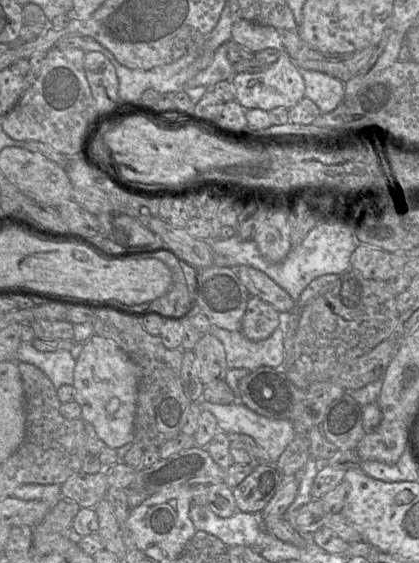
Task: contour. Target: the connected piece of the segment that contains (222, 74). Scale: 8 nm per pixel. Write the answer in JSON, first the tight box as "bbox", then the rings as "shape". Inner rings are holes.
{"bbox":[185,43,234,88],"shape":[[[227,43],[221,45],[213,54],[210,65],[196,74],[187,83],[185,88],[205,86],[212,88],[223,80],[231,80],[234,75],[233,65],[228,58]]]}

